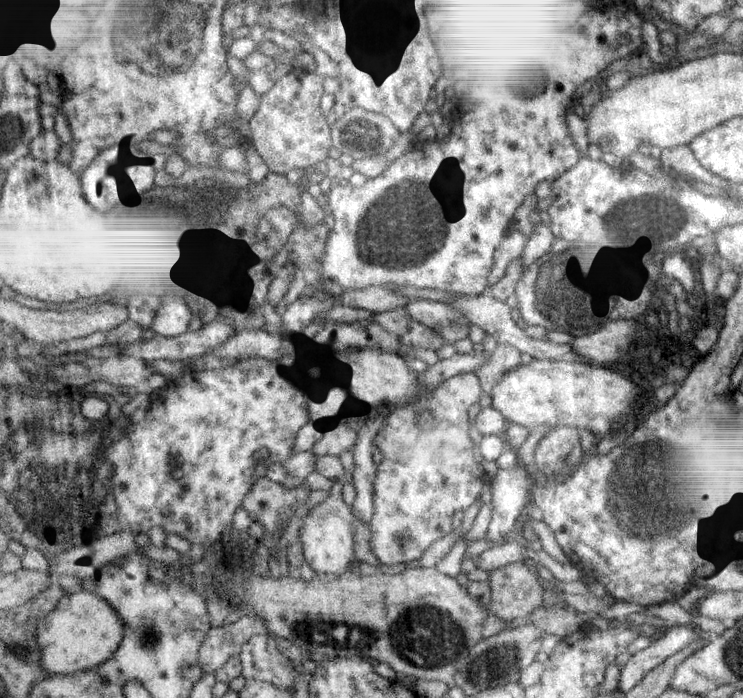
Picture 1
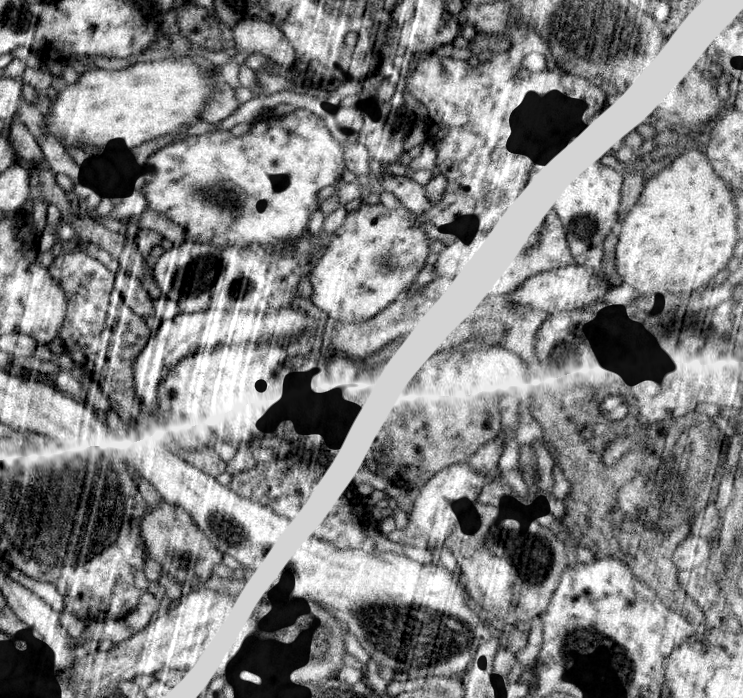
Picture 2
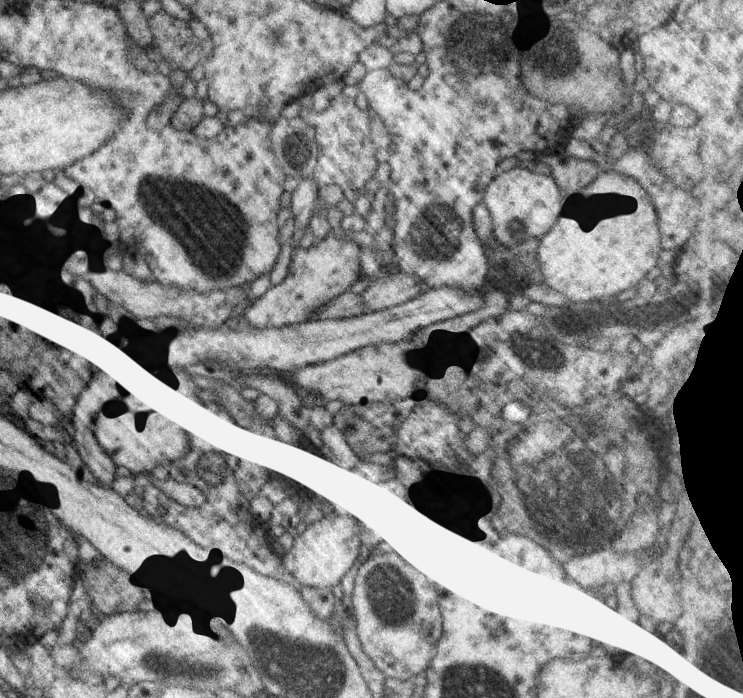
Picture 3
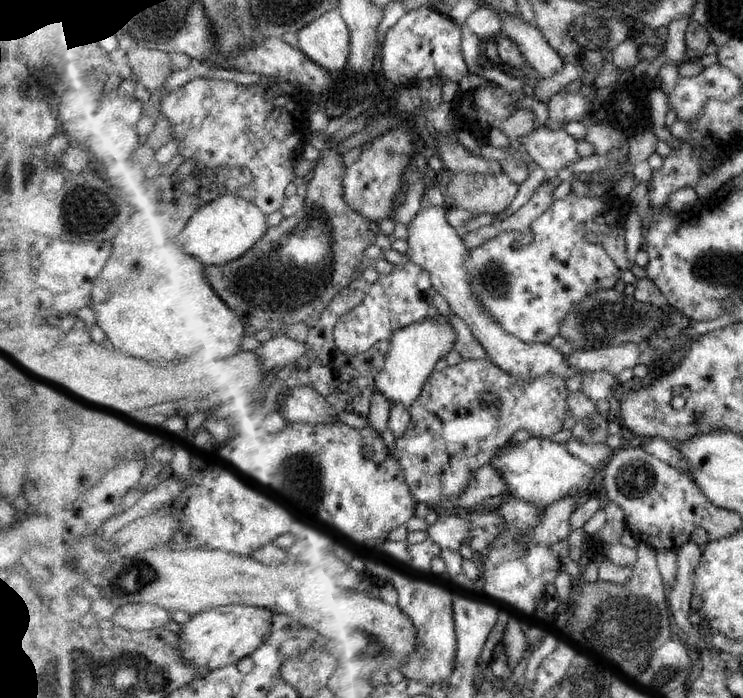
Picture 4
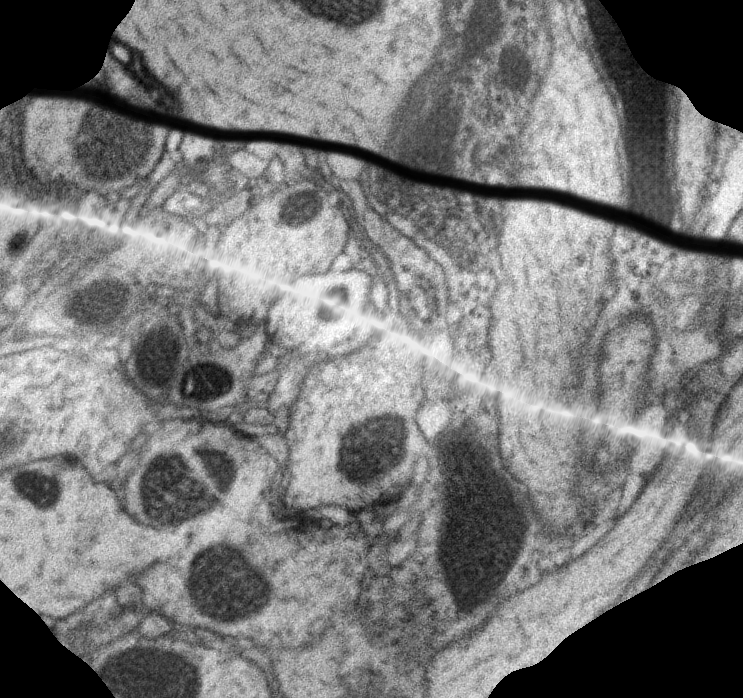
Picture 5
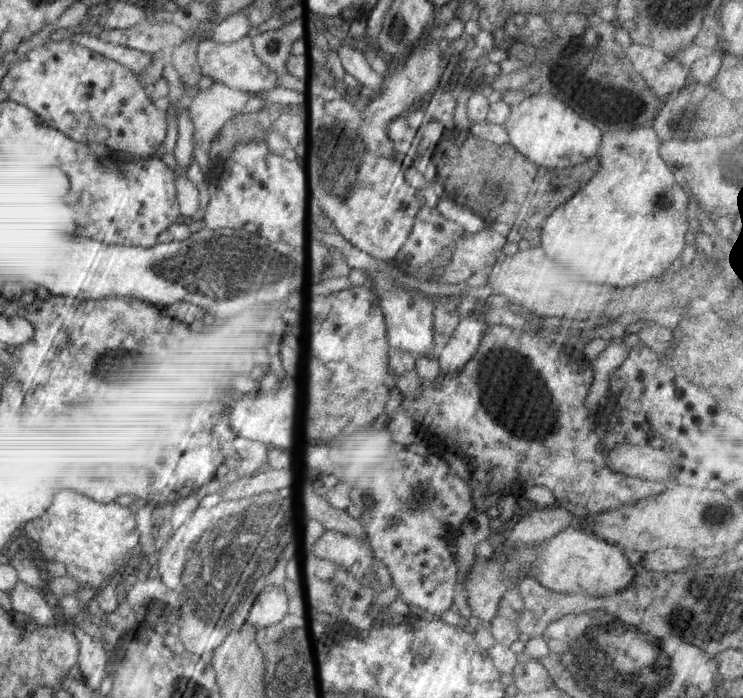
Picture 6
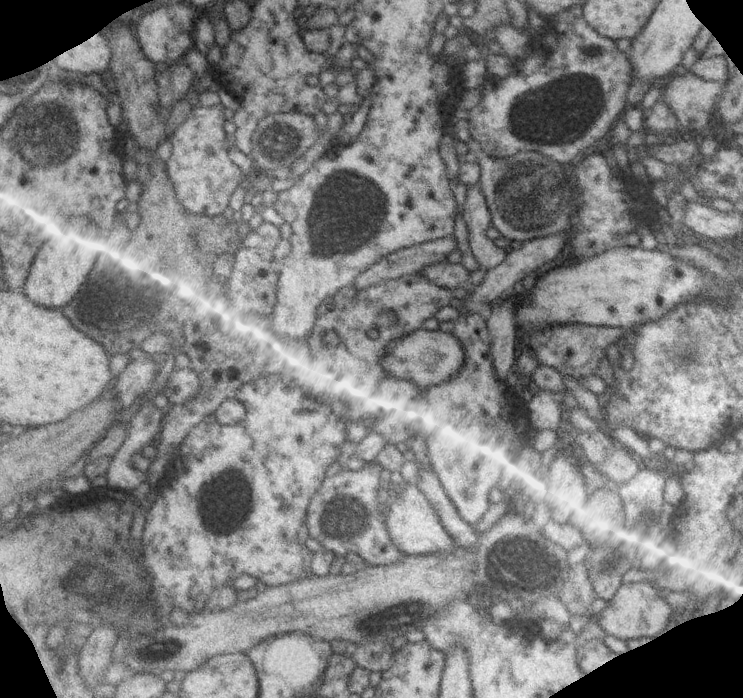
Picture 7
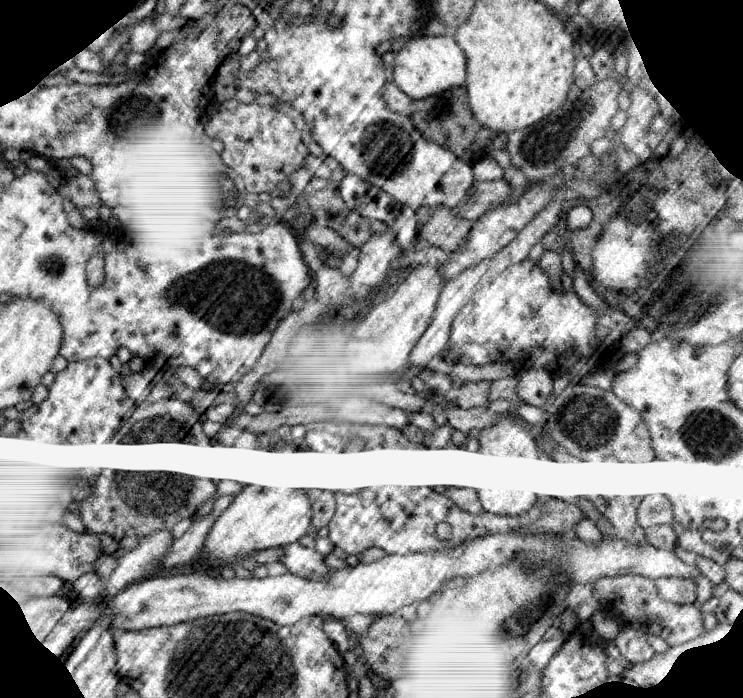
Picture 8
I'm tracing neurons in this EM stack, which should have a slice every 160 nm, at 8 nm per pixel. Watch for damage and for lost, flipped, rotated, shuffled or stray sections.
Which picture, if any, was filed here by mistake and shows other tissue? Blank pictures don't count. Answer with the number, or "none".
5

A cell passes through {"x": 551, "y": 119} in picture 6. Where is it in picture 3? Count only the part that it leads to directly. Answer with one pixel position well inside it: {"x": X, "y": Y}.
{"x": 525, "y": 205}

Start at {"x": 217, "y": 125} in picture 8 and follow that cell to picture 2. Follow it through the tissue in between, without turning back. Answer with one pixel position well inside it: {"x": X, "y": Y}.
{"x": 385, "y": 129}

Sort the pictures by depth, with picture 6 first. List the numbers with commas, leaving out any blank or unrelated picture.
6, 4, 7, 1, 8, 3, 2

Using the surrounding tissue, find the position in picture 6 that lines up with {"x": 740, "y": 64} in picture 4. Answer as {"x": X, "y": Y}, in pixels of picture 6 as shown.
{"x": 53, "y": 27}

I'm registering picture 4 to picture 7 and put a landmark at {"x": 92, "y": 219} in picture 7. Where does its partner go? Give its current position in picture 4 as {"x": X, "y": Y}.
{"x": 264, "y": 188}

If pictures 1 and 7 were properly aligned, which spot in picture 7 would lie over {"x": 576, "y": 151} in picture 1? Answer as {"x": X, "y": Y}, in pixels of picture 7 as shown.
{"x": 476, "y": 71}

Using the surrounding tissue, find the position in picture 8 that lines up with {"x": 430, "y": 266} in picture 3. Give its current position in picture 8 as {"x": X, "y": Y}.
{"x": 406, "y": 180}

